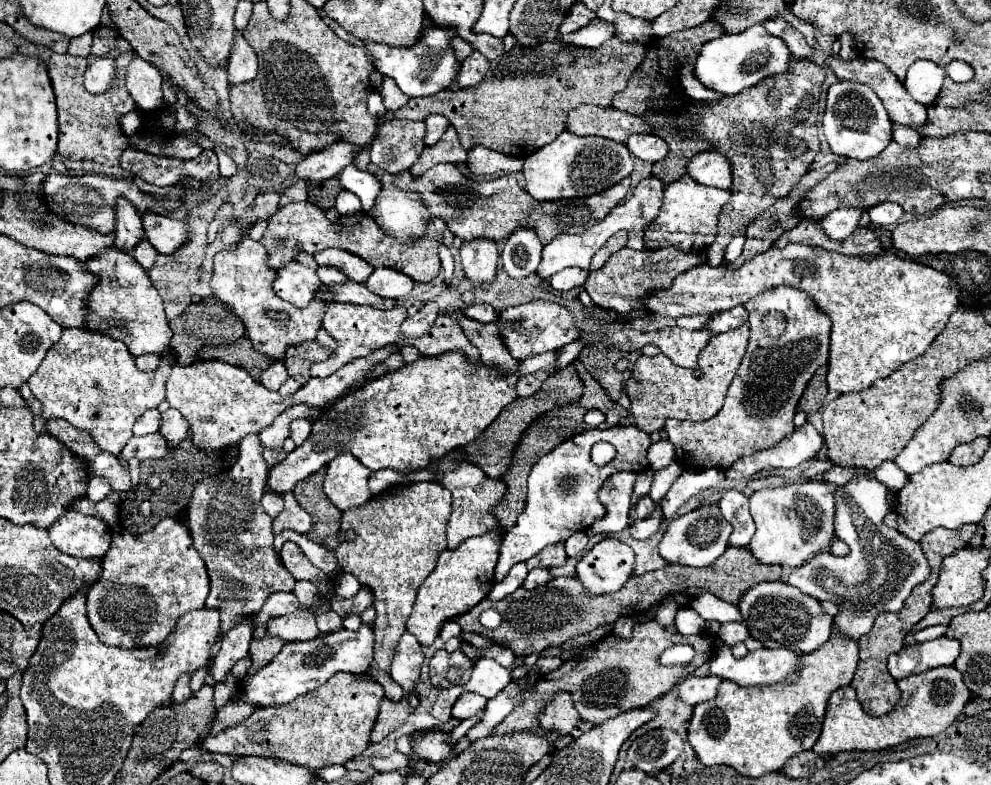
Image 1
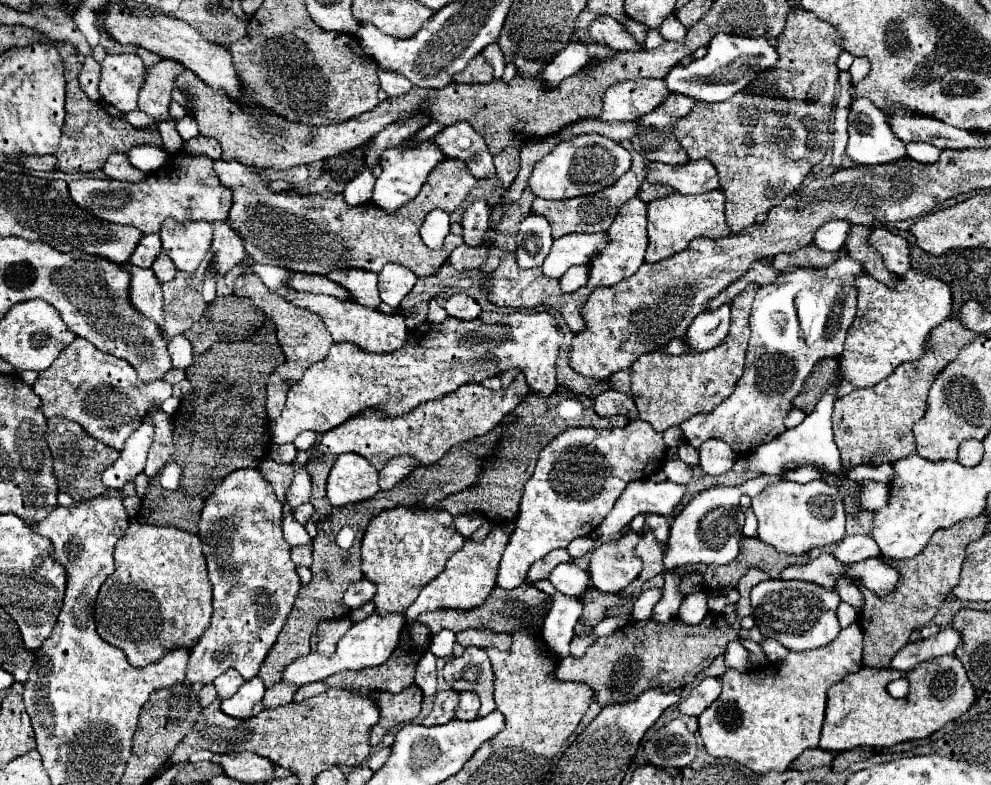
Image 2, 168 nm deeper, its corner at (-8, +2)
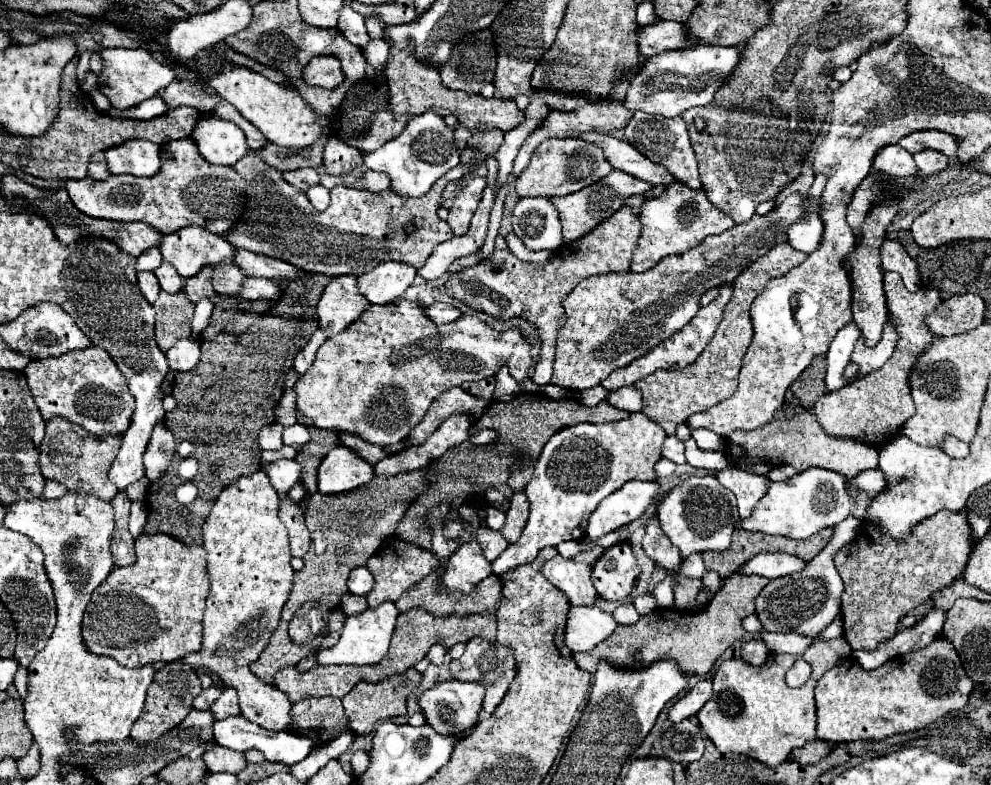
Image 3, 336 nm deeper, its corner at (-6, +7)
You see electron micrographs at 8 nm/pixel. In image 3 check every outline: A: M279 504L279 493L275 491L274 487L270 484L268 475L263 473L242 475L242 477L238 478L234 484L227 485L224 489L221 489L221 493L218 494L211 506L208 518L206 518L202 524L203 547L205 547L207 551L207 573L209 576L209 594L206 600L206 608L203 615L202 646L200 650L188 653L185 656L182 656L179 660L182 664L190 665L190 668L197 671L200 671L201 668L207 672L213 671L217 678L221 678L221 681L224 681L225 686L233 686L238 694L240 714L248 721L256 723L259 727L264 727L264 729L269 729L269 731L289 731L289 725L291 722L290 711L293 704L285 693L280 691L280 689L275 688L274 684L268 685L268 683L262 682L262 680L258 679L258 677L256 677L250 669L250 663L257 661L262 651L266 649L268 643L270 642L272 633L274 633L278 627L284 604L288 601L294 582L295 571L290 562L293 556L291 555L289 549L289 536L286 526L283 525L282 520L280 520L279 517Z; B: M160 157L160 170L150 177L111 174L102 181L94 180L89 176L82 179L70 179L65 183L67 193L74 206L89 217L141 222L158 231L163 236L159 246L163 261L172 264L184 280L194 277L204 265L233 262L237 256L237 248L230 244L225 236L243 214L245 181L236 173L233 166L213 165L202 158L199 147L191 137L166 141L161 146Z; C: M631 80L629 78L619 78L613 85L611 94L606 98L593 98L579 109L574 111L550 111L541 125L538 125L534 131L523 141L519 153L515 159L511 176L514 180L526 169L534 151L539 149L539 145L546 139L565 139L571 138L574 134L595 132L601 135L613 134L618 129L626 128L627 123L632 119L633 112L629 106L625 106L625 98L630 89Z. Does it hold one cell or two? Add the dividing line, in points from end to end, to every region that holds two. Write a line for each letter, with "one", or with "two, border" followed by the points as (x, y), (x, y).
A: one
B: two, border (162, 235), (174, 232), (184, 226), (197, 224), (224, 236)
C: one

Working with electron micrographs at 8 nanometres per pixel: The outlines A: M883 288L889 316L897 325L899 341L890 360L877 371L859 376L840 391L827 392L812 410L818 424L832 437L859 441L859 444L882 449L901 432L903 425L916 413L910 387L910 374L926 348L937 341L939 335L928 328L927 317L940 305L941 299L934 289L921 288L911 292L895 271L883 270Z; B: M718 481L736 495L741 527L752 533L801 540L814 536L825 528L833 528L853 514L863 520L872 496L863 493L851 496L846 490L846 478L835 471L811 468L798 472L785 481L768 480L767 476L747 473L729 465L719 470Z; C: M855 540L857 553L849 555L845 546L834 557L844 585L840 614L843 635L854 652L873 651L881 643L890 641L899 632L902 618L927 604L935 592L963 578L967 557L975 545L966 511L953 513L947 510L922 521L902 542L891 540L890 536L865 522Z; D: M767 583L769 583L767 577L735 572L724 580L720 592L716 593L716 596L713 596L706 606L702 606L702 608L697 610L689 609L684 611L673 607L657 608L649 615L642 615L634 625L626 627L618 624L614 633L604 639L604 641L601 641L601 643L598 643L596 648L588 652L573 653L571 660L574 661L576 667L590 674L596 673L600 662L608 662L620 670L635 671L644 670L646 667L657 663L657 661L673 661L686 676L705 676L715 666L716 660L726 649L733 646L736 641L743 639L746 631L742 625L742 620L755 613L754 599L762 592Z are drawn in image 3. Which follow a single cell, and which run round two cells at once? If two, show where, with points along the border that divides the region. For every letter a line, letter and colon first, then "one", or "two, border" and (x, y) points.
A: one
B: two, border (768, 480), (766, 482), (766, 490), (753, 507), (751, 514), (741, 520)
C: one
D: one

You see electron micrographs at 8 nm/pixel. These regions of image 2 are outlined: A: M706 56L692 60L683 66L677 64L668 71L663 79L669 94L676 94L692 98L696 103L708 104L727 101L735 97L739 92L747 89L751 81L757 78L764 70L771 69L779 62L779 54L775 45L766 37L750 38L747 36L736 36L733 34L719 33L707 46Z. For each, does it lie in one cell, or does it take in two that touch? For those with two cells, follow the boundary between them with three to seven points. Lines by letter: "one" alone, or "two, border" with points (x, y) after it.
A: one

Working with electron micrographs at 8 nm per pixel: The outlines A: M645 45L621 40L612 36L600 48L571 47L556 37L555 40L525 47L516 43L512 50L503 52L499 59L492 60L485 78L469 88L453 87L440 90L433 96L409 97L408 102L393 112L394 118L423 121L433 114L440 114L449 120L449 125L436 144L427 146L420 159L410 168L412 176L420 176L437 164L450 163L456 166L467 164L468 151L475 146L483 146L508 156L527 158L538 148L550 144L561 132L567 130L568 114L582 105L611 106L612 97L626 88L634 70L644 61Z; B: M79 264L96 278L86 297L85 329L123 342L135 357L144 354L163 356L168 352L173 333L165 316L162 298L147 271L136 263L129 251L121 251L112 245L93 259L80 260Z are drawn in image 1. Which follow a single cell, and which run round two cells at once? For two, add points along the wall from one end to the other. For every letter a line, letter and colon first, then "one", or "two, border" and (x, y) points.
A: two, border (449, 125), (455, 129), (459, 143), (467, 151)
B: one

